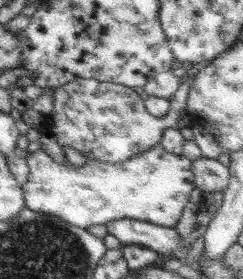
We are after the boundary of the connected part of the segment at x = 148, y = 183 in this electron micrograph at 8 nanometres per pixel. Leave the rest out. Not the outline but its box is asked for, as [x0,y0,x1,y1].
[23,143,194,229]

